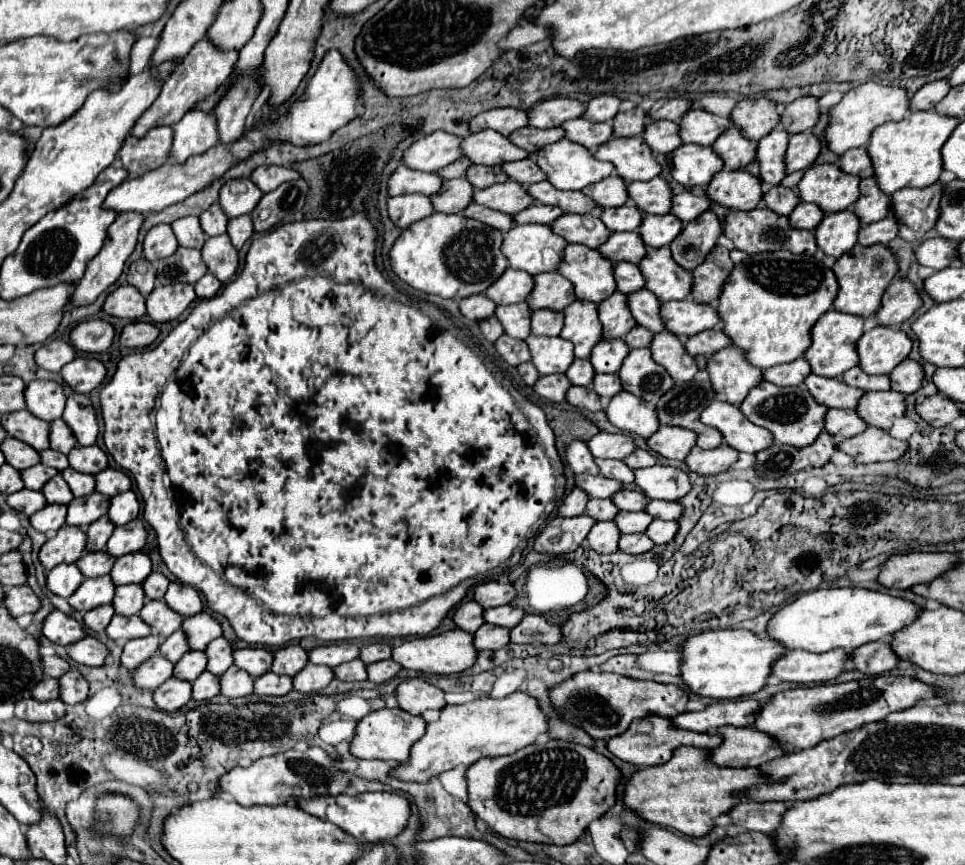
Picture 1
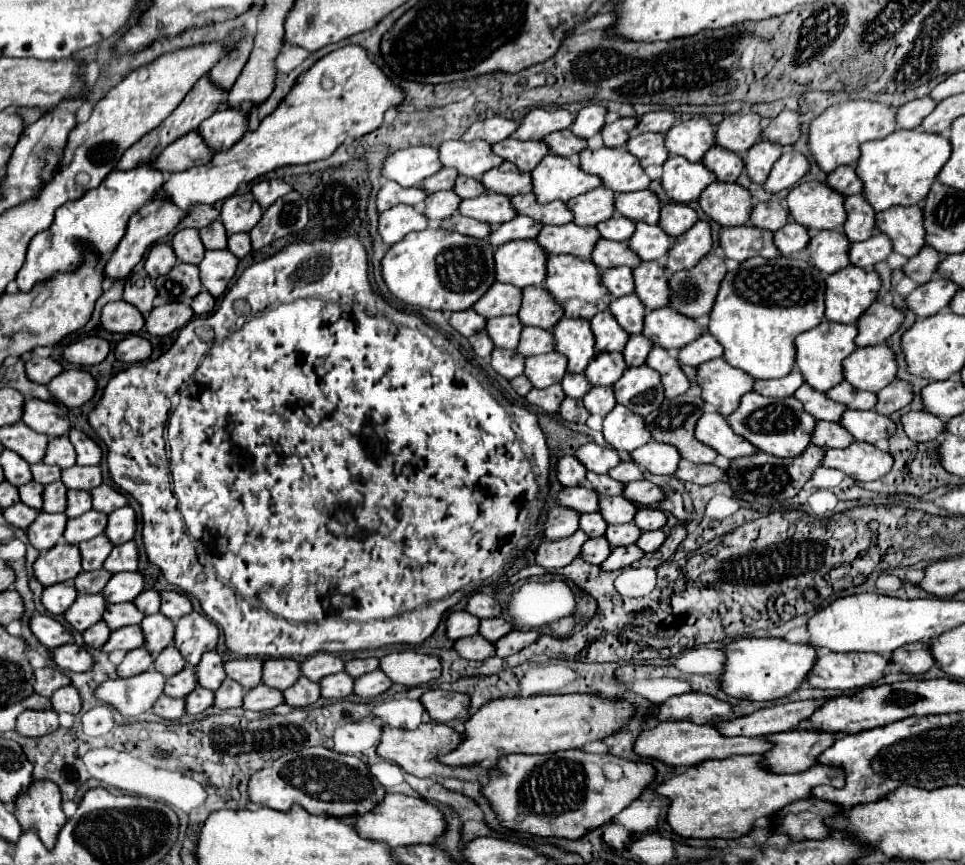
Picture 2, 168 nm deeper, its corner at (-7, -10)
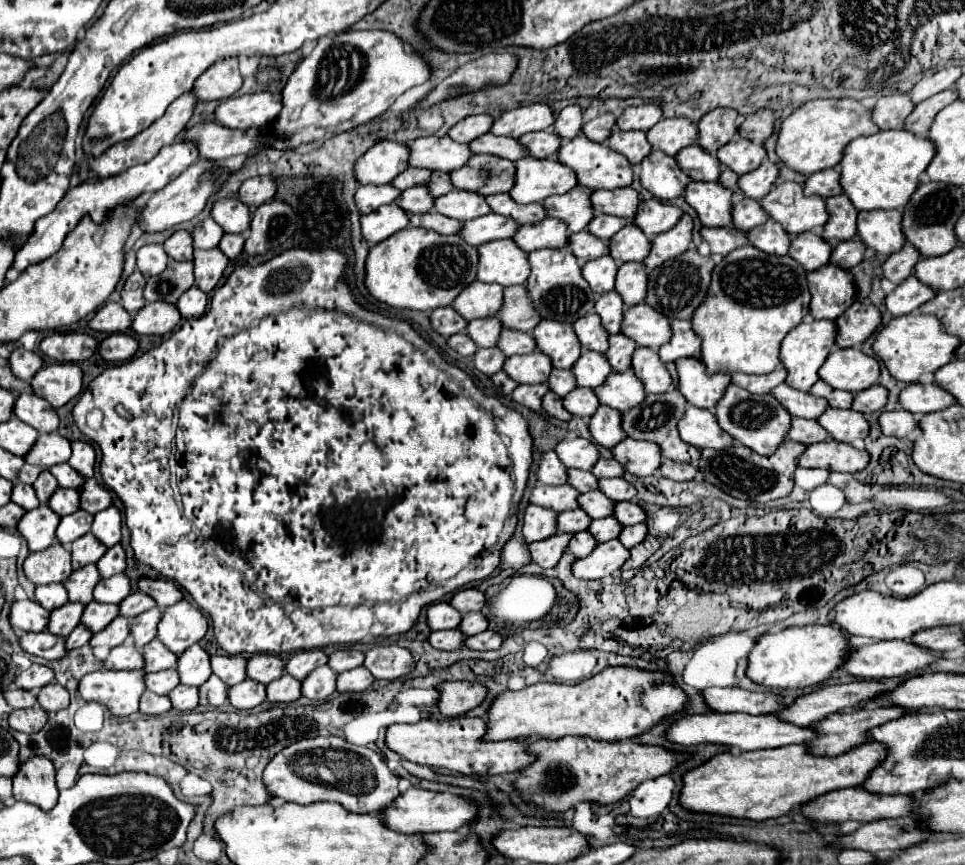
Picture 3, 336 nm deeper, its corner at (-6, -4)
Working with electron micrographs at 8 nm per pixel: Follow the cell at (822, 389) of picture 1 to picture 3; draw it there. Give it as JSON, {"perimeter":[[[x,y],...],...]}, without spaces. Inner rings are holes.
{"perimeter":[[[786,383],[774,387],[772,395],[782,403],[782,407],[786,407],[786,411],[790,411],[792,417],[818,419],[824,413],[824,409],[828,407],[828,403],[824,399],[814,397],[804,391],[796,391],[796,389],[788,387]]]}

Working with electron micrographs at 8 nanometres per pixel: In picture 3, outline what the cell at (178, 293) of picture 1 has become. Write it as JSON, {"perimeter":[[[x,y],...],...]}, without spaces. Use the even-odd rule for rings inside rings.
{"perimeter":[[[148,303],[132,319],[132,331],[136,335],[166,335],[180,323],[180,313],[176,305],[170,303]]]}

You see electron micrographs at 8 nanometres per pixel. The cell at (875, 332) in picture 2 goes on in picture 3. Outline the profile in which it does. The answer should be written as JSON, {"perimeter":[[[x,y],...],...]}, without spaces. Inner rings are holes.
{"perimeter":[[[854,301],[840,319],[836,319],[836,347],[848,349],[864,343],[880,325],[880,311],[872,303]]]}

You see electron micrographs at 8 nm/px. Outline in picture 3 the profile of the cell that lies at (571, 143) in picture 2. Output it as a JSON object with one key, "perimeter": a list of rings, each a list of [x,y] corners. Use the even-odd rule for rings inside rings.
{"perimeter":[[[546,129],[546,131],[522,135],[522,137],[518,137],[518,143],[522,143],[522,147],[526,147],[530,157],[536,157],[536,159],[548,157],[550,159],[552,155],[556,155],[556,151],[560,147],[560,137],[554,135],[550,129]]]}

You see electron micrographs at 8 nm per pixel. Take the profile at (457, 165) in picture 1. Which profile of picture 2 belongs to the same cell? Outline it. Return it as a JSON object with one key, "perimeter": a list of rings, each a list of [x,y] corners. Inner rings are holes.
{"perimeter":[[[441,169],[437,175],[433,177],[427,177],[423,181],[423,189],[427,189],[427,193],[433,193],[433,191],[439,191],[439,189],[453,189],[455,185],[455,179],[459,175],[455,173],[455,169]]]}

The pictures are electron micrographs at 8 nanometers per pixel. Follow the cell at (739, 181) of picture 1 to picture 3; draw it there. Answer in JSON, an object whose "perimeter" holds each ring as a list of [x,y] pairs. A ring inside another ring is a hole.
{"perimeter":[[[690,181],[684,199],[698,213],[704,227],[732,225],[732,191],[720,183],[694,183]]]}

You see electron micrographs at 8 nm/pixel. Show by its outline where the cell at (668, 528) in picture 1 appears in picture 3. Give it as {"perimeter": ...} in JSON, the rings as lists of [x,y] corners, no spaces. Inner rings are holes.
{"perimeter":[[[638,523],[638,525],[624,527],[624,529],[622,529],[622,533],[618,535],[618,539],[622,541],[622,545],[624,545],[626,549],[632,549],[634,545],[642,543],[646,535],[648,535],[648,529],[646,529],[646,525],[644,525],[644,523]]]}

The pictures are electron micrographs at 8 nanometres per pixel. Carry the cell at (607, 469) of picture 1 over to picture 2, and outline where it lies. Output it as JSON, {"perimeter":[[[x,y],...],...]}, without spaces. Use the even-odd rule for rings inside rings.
{"perimeter":[[[587,473],[587,479],[591,483],[591,487],[599,493],[599,495],[623,495],[625,483],[615,481],[609,475],[597,475],[597,473]]]}

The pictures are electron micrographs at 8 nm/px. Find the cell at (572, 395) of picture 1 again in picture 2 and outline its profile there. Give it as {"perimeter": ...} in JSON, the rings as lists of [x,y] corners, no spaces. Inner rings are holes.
{"perimeter":[[[567,397],[567,399],[561,403],[559,413],[561,413],[561,417],[563,417],[565,421],[571,421],[571,423],[585,423],[587,417],[589,417],[583,401],[581,401],[581,399],[571,399],[571,397]]]}

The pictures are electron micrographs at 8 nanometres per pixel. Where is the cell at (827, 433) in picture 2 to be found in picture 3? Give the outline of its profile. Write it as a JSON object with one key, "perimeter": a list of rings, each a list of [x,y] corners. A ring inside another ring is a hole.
{"perimeter":[[[792,417],[790,431],[786,433],[786,437],[788,439],[794,439],[798,443],[804,443],[804,445],[812,445],[812,443],[818,443],[818,441],[828,439],[828,433],[814,419]]]}

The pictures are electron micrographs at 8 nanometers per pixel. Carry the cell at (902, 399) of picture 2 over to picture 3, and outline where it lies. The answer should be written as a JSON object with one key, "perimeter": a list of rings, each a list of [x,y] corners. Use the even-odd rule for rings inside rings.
{"perimeter":[[[874,385],[862,393],[856,393],[850,409],[864,413],[864,415],[870,415],[874,411],[880,411],[886,405],[886,401],[888,401],[888,391],[882,385]]]}

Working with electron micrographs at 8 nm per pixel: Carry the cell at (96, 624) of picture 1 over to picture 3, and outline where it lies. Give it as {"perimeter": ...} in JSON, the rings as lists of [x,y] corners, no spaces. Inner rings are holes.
{"perimeter":[[[78,625],[78,627],[66,637],[66,649],[70,651],[70,649],[76,649],[76,647],[82,647],[82,645],[86,645],[86,643],[90,641],[90,637],[92,637],[92,631],[88,631],[86,627]]]}

